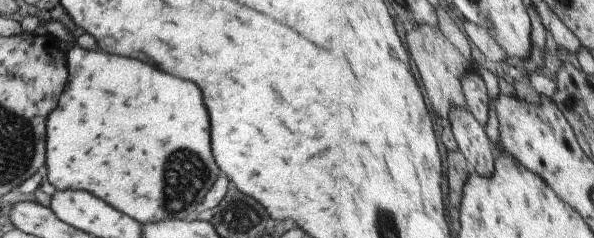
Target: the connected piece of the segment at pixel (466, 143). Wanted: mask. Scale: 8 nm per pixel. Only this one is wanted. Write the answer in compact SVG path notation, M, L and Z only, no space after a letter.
M454 106L449 121L458 150L466 156L470 171L480 176L493 176L499 149L488 136L487 129L467 106Z

